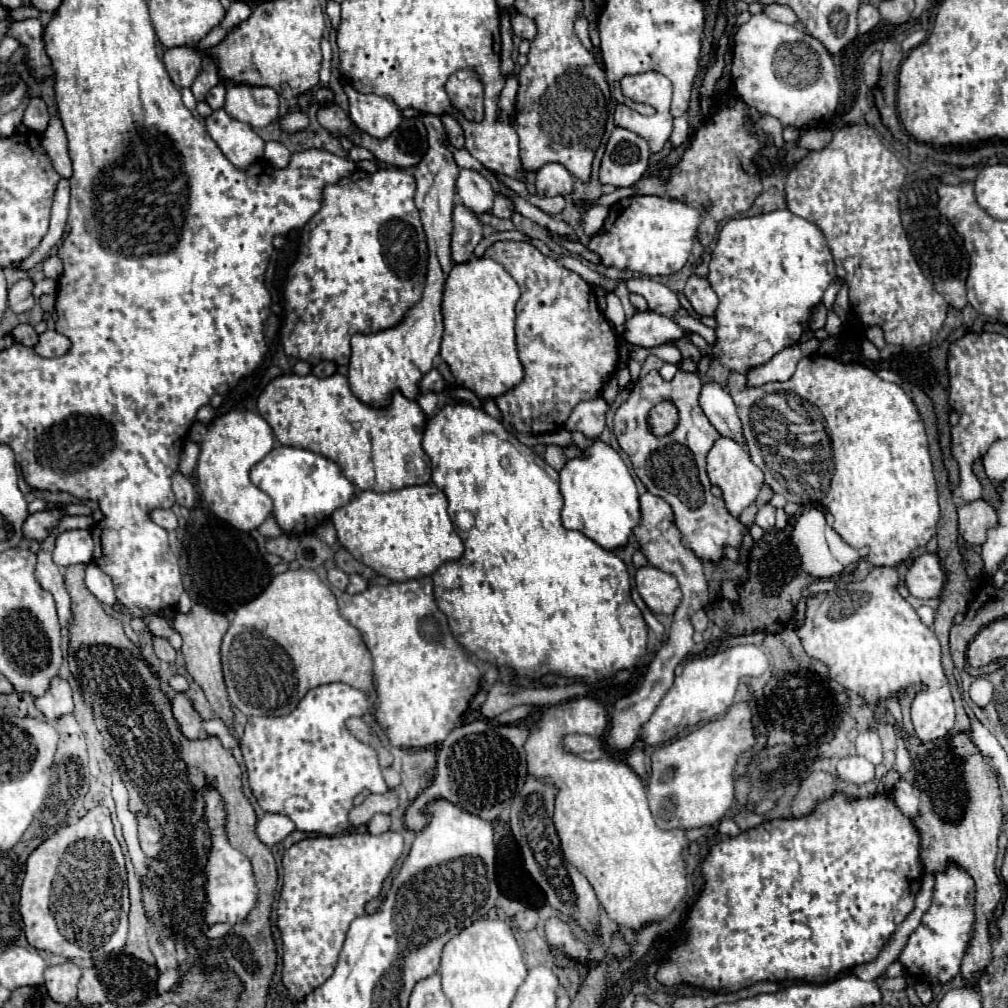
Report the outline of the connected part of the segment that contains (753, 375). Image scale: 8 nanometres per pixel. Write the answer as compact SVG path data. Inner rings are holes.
M791 345L787 349L783 349L781 353L777 353L775 357L771 357L771 361L751 367L745 377L747 377L747 387L757 387L769 381L787 381L793 377L795 367L801 359L801 351L799 345Z

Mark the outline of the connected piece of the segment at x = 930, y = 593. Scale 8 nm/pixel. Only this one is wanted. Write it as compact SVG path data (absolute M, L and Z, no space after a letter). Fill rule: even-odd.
M923 553L911 563L905 585L913 597L939 599L947 583L947 571L937 553Z

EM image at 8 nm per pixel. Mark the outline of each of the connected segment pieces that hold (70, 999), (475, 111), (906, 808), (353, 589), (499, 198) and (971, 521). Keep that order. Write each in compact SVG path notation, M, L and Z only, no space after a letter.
M71 961L45 969L47 993L55 1003L61 1005L71 1005L77 1001L75 993L77 993L79 979L81 979L81 969Z
M471 69L455 71L445 85L451 103L471 121L482 121L484 117L483 84Z
M899 781L893 787L891 797L895 799L897 807L907 815L907 817L917 817L919 815L919 791L907 783L907 781Z
M349 575L349 585L347 585L347 593L361 593L367 589L367 581L361 575Z
M495 193L494 204L491 213L499 219L511 219L511 215L515 213L515 205L513 205L513 199L505 193Z
M983 499L959 507L959 533L969 545L983 545L985 531L997 523L995 509Z

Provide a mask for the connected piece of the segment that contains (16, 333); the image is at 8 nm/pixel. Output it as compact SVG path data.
M17 325L11 331L11 337L13 337L13 341L17 341L17 343L21 343L25 347L33 347L37 343L39 335L35 333L35 329L31 325Z

